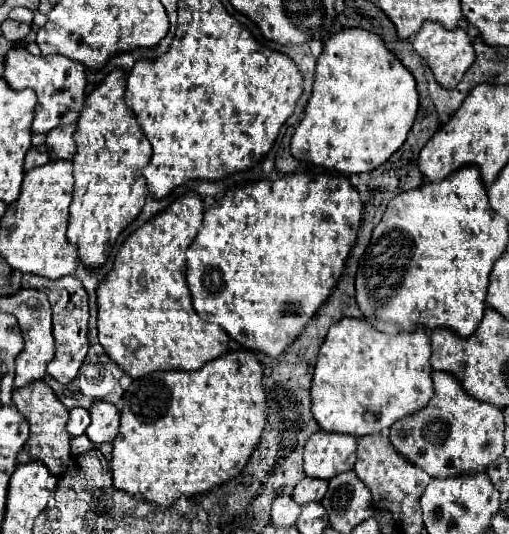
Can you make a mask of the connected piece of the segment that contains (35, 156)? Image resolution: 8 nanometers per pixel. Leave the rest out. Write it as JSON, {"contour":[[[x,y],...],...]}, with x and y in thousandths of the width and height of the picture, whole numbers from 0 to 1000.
{"contour":[[[77,272],[77,275],[61,275],[53,294],[49,294],[49,320],[65,316],[65,313],[77,313],[77,309],[88,309],[96,301],[96,283],[88,272]]]}

